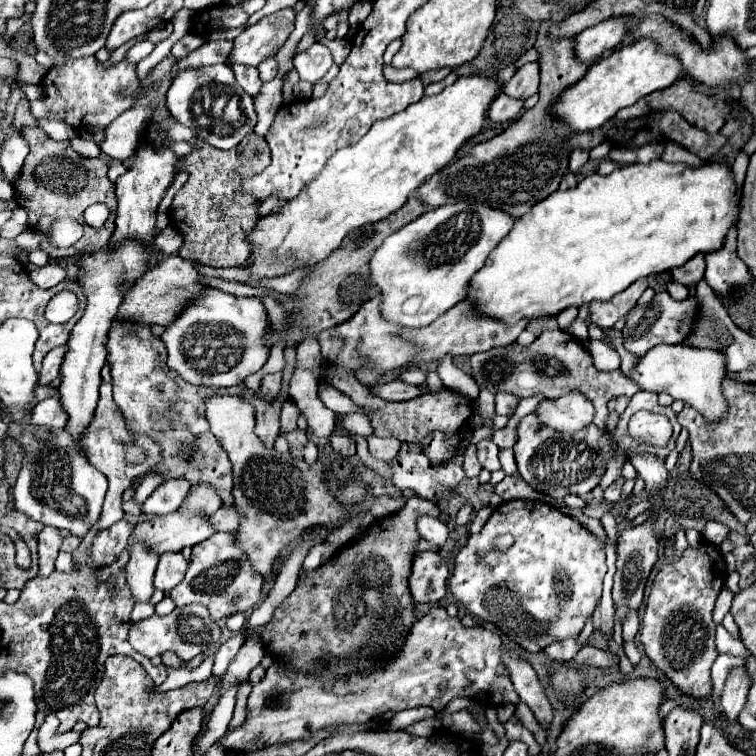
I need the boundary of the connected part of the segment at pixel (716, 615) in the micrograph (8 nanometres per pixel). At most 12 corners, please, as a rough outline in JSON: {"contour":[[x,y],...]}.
{"contour":[[727,588],[720,592],[713,610],[719,625],[730,611],[734,594]]}

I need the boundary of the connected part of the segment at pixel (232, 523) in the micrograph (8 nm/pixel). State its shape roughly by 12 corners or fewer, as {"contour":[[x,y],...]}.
{"contour":[[234,506],[218,508],[210,516],[214,530],[234,532],[240,514]]}

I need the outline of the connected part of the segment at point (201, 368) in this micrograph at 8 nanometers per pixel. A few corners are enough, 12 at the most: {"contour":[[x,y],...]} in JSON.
{"contour":[[204,288],[160,340],[190,384],[236,386],[268,358],[258,298]]}

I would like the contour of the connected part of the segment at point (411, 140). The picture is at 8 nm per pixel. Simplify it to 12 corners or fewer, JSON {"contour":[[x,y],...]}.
{"contour":[[458,78],[338,150],[248,234],[258,282],[402,208],[502,86]]}

